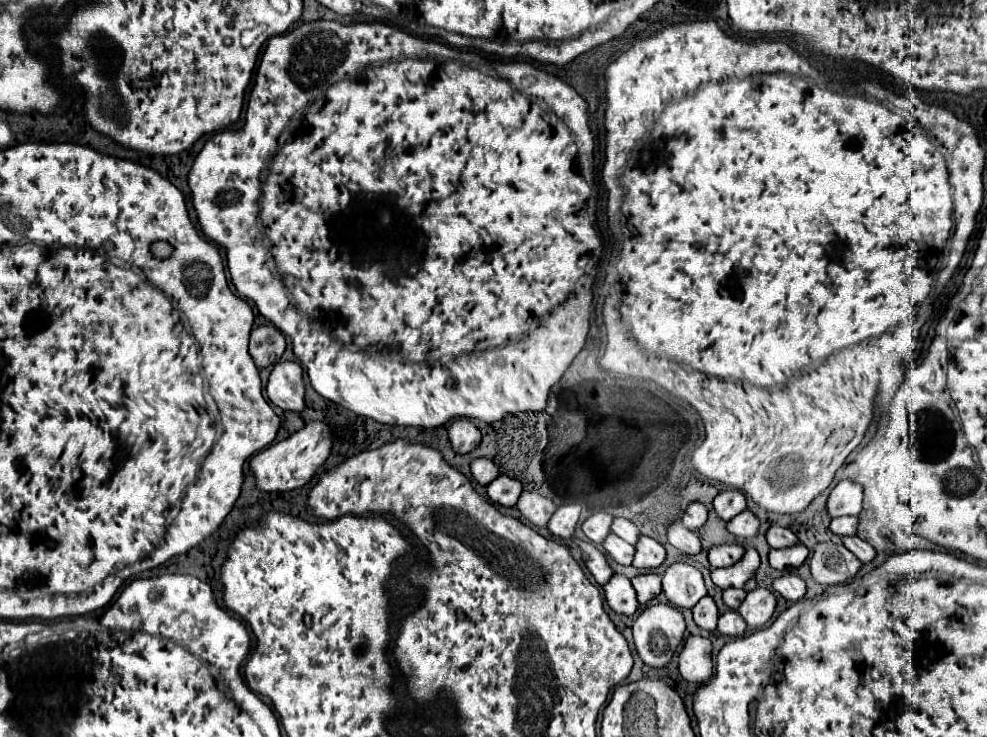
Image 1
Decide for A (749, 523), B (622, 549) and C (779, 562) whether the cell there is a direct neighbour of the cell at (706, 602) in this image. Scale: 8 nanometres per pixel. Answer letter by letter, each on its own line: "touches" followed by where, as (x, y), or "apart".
A: apart
B: apart
C: apart

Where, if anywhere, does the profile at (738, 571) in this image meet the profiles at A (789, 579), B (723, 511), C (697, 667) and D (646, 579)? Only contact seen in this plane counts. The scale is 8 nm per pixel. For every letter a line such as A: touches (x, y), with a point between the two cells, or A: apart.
A: apart
B: apart
C: apart
D: apart

